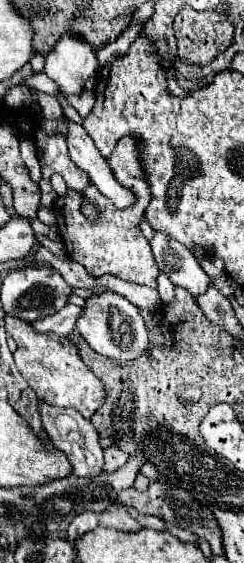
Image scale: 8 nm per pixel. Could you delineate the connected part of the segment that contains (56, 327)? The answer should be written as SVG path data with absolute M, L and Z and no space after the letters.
M68 303L68 305L66 305L64 309L60 309L58 313L34 321L32 327L34 327L38 333L50 333L50 331L52 331L52 333L58 333L60 337L66 337L66 335L72 333L72 329L74 329L76 319L80 317L80 313L82 313L82 307Z

